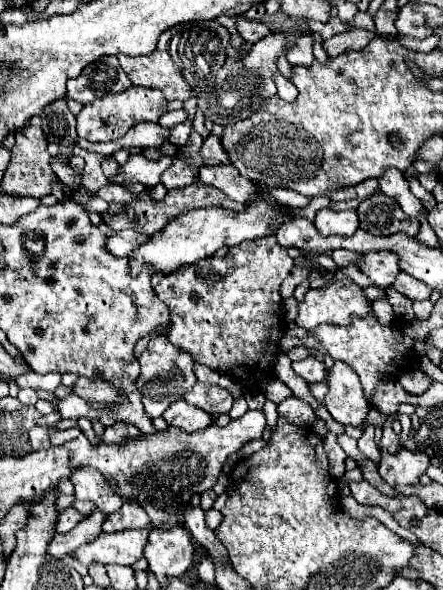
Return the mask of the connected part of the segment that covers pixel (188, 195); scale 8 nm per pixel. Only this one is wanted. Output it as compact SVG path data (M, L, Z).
M194 182L190 186L184 186L184 188L178 188L178 190L172 190L166 194L164 200L154 200L150 196L150 190L144 190L140 194L138 200L130 202L126 210L122 210L122 214L102 214L102 222L106 226L110 226L112 230L136 230L138 234L154 234L158 230L162 230L170 220L174 220L176 216L188 212L188 210L194 210L194 208L208 208L208 206L216 206L216 208L228 208L228 210L234 210L234 212L242 212L246 210L246 204L240 204L240 202L234 202L230 200L224 192L216 190L216 188L210 188L210 186L204 186L200 182Z

